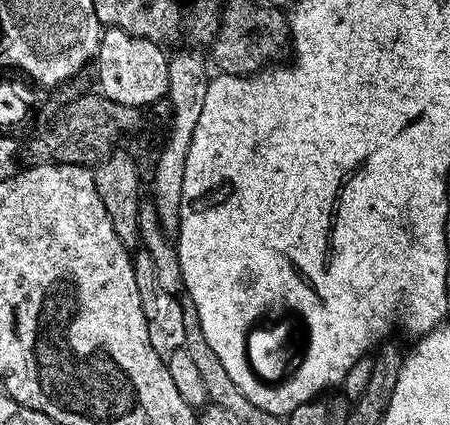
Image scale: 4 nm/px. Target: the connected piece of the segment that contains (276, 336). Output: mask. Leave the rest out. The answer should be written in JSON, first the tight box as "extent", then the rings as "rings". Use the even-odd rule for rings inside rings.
{"extent":[241,302,315,390],"rings":[[[268,302],[265,308],[260,308],[259,316],[251,319],[251,324],[245,326],[245,339],[241,341],[241,351],[245,353],[245,371],[254,374],[253,382],[259,383],[268,390],[281,390],[302,371],[307,365],[311,344],[315,341],[315,335],[309,327],[309,318],[303,317],[303,311],[293,302]]]}

